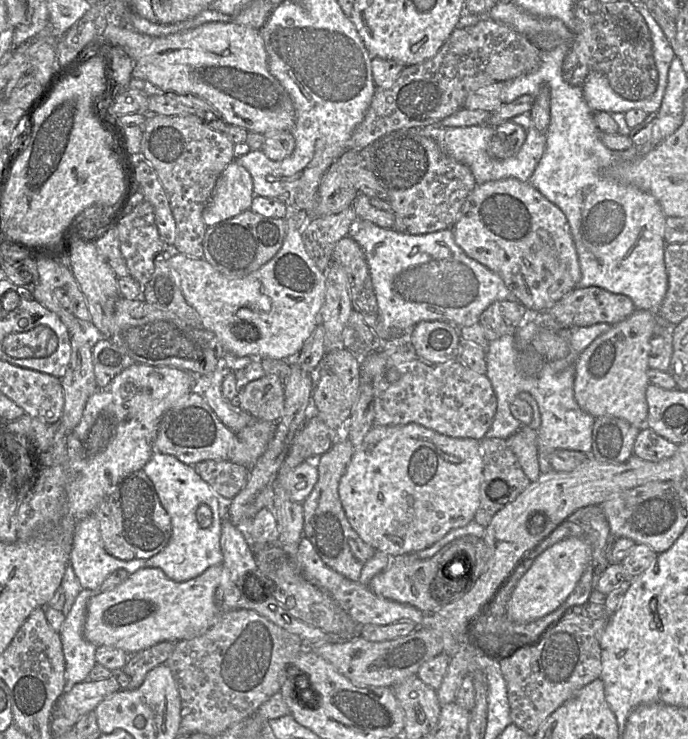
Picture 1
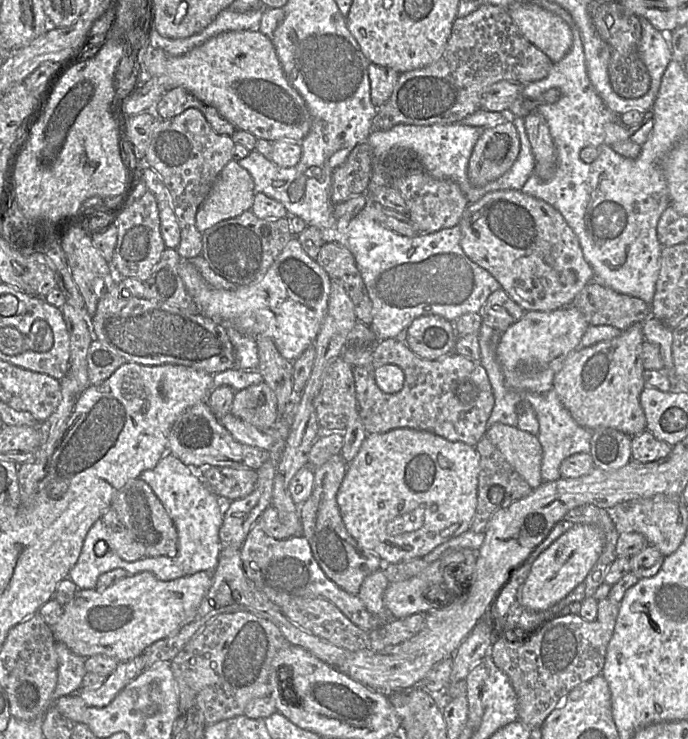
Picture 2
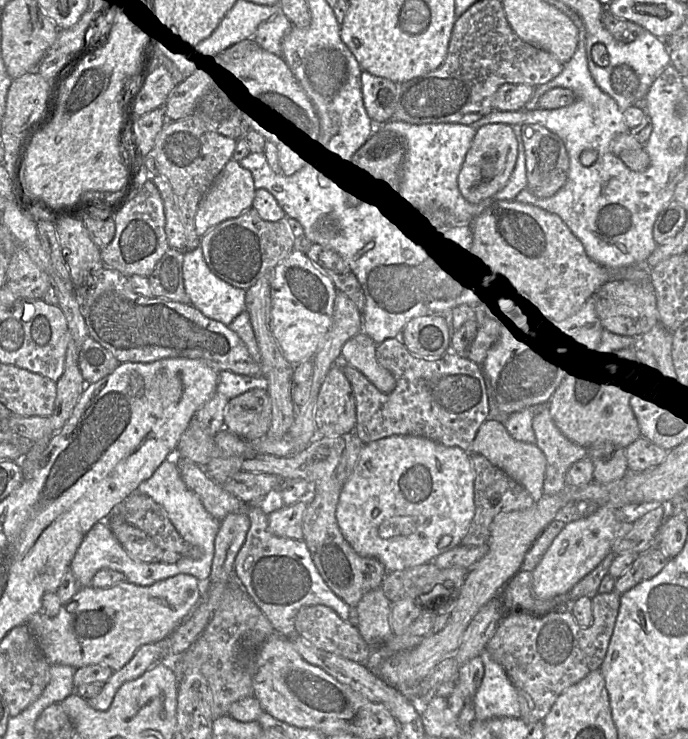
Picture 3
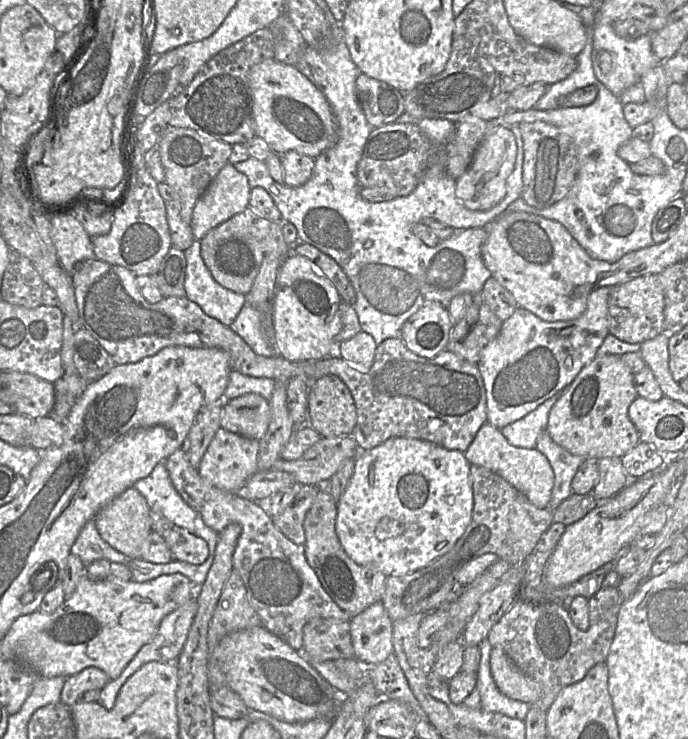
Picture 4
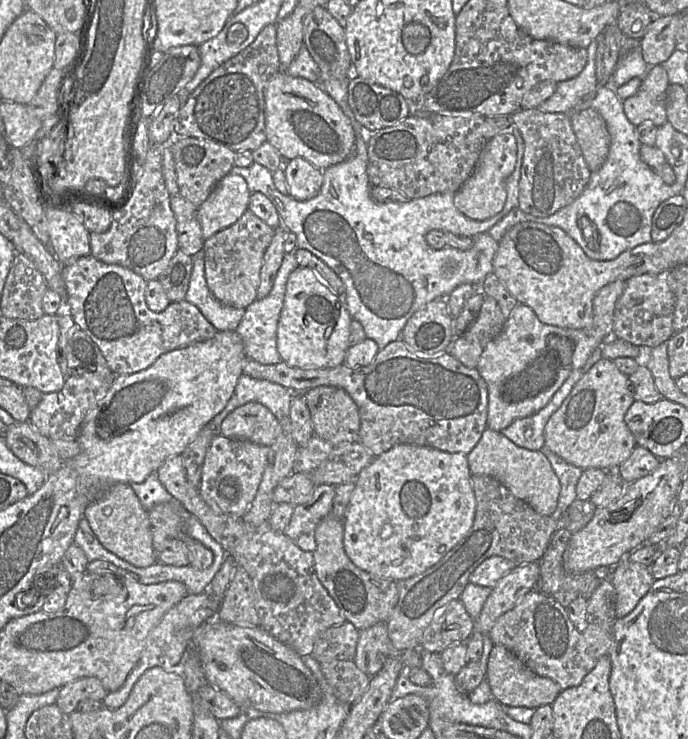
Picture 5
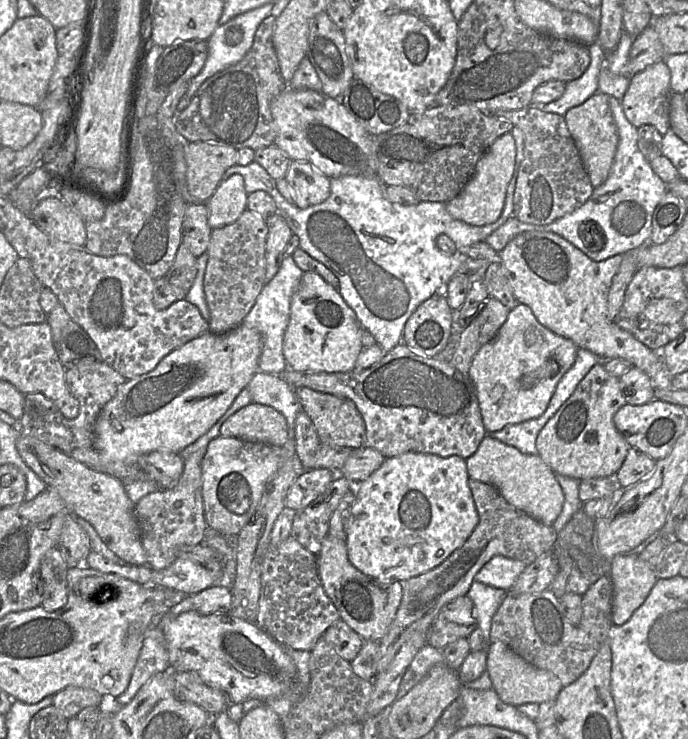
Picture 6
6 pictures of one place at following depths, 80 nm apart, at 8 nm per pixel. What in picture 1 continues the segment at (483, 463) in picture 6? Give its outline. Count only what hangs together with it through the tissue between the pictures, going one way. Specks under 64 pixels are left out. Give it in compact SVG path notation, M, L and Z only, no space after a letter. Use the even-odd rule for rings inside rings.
M522 427L505 441L517 457L525 475L531 482L535 482L541 475L537 431Z

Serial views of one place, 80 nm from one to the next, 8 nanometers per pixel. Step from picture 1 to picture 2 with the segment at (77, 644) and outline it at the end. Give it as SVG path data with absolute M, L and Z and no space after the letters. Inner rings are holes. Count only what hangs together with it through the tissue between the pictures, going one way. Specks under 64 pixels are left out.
M57 642L58 655L58 679L55 692L55 700L78 693L82 681L87 674L85 668L86 658L73 653L65 644Z

